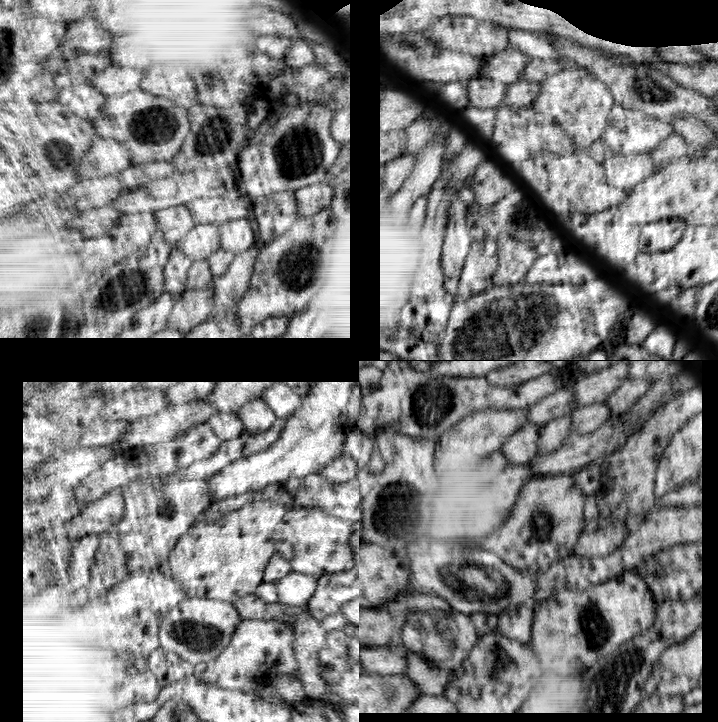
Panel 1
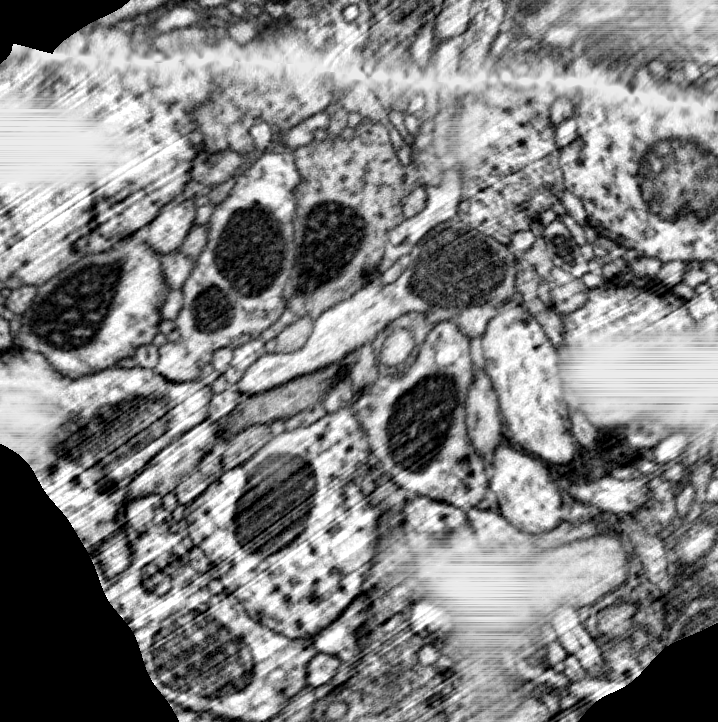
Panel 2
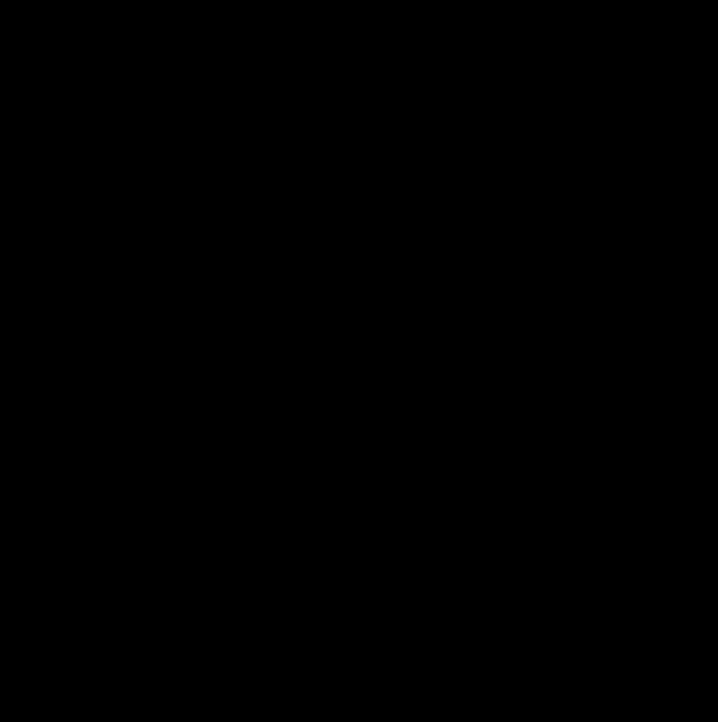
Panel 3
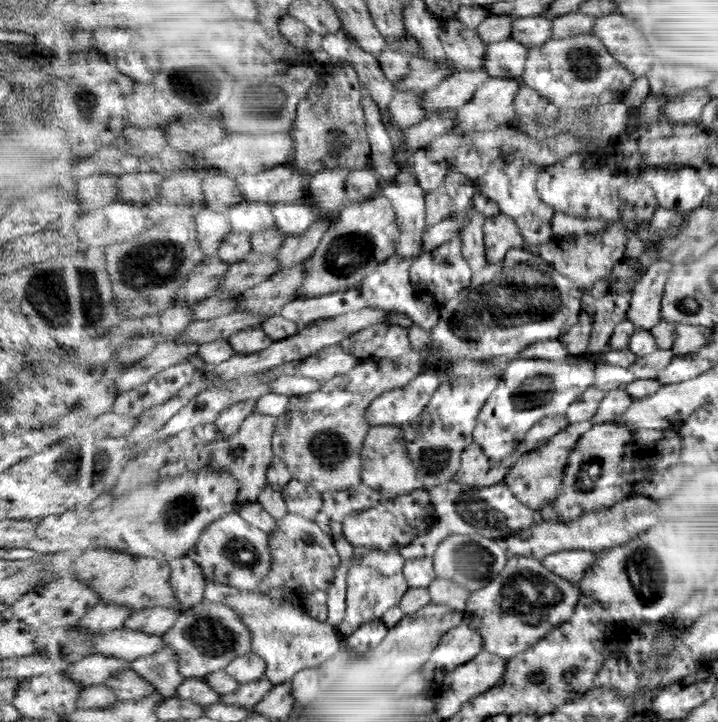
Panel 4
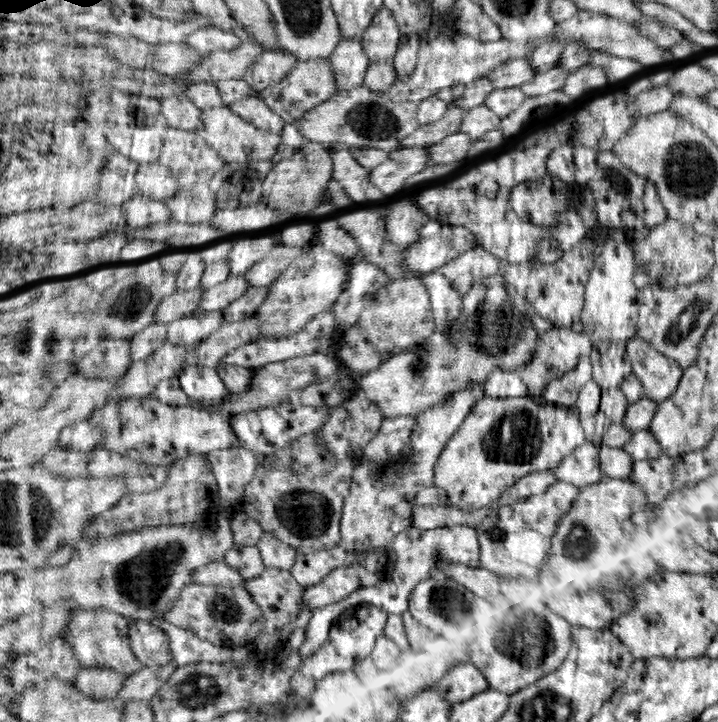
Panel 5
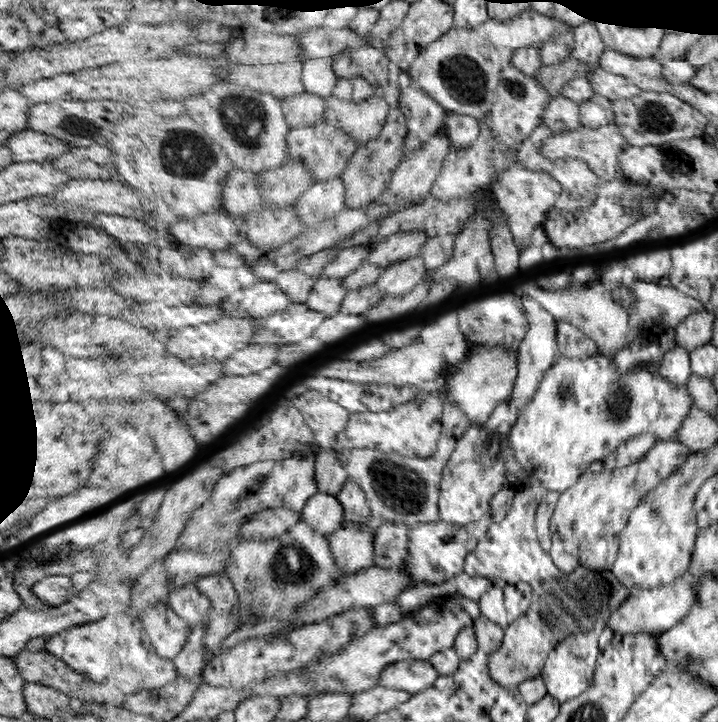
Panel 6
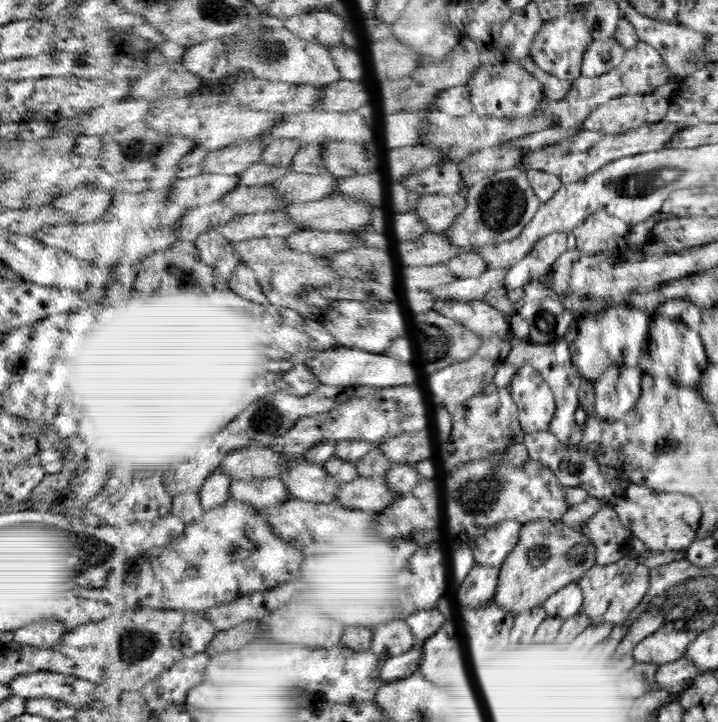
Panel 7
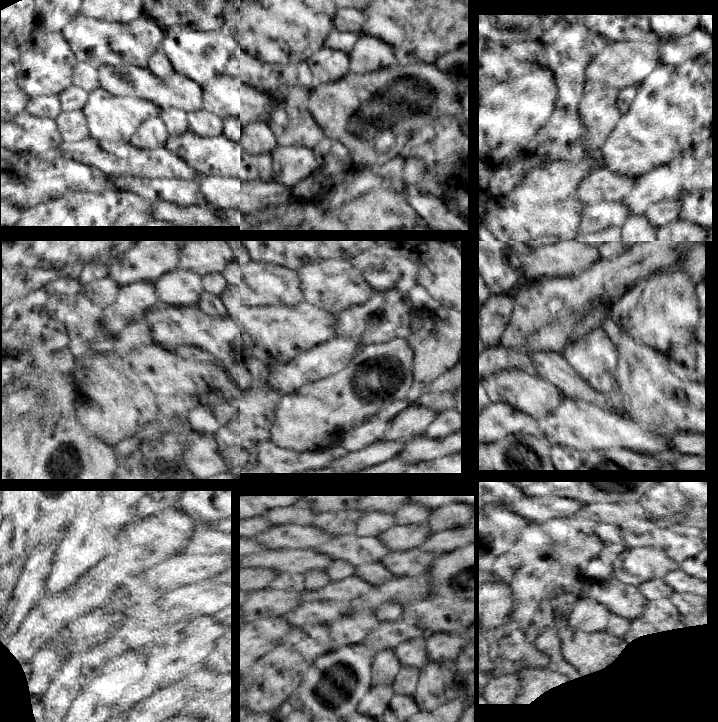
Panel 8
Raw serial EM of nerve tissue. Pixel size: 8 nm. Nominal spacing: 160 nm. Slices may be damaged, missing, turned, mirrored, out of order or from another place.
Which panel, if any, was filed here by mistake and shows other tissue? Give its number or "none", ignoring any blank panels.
2

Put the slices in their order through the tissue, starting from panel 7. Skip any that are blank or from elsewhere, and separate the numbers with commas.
7, 8, 6, 5, 4, 1

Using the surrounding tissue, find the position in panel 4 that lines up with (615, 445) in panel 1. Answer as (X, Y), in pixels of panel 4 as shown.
(649, 418)

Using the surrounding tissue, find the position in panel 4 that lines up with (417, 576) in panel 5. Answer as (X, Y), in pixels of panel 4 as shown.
(443, 531)

